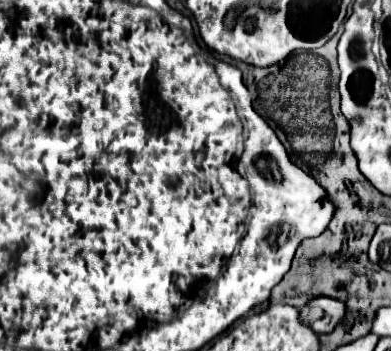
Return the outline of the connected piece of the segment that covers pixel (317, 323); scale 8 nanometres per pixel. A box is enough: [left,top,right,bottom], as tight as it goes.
[301,297,345,333]

